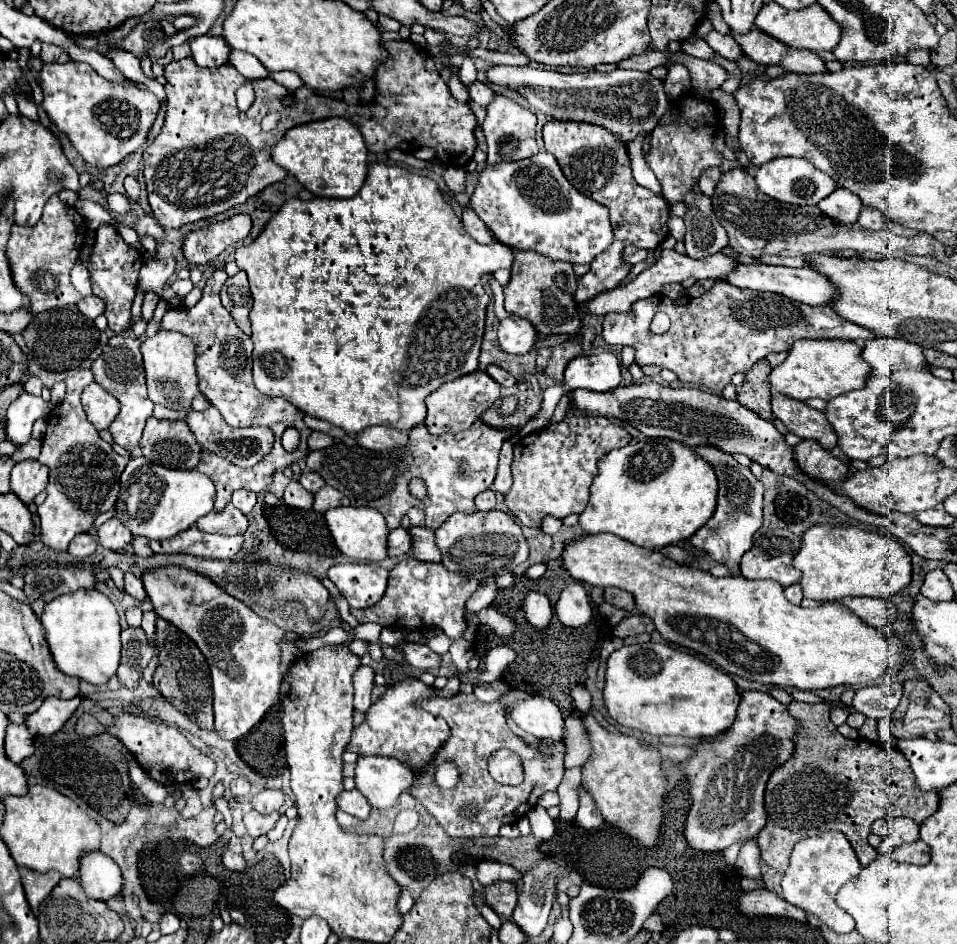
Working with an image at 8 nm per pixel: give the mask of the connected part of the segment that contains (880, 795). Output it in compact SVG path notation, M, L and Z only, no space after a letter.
M790 703L788 713L800 721L800 731L794 735L790 759L776 767L768 779L764 793L768 823L756 839L764 863L772 869L784 871L788 867L790 853L800 839L832 829L848 837L862 867L866 867L878 857L878 851L868 843L874 819L904 815L922 823L938 811L938 793L916 791L912 769L900 751L866 739L842 737L828 717L828 705Z

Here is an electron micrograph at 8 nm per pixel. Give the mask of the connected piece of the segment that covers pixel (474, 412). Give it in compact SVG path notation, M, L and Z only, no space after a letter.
M474 371L472 375L464 375L452 383L444 383L444 387L438 387L434 393L430 393L426 397L428 415L426 415L424 425L432 435L442 435L448 431L452 431L452 433L464 431L464 429L472 427L472 423L488 407L492 407L498 399L500 399L500 385L488 373Z

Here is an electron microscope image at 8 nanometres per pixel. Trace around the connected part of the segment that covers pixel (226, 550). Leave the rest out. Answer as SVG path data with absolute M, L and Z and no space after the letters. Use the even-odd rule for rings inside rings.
M196 527L176 535L174 539L150 543L150 549L154 553L188 553L204 559L230 559L240 551L240 547L242 535L224 537L214 533L202 533Z

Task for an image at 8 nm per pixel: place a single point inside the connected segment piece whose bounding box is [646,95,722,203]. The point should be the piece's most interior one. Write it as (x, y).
(680, 152)

